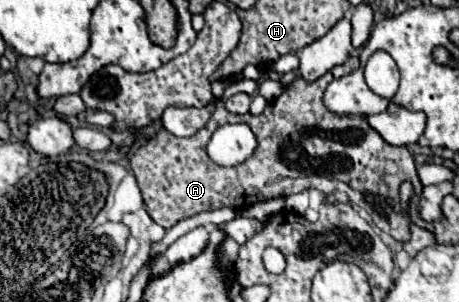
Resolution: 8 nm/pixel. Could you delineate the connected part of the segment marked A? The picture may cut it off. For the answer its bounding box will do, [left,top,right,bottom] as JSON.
[130,56,424,242]

